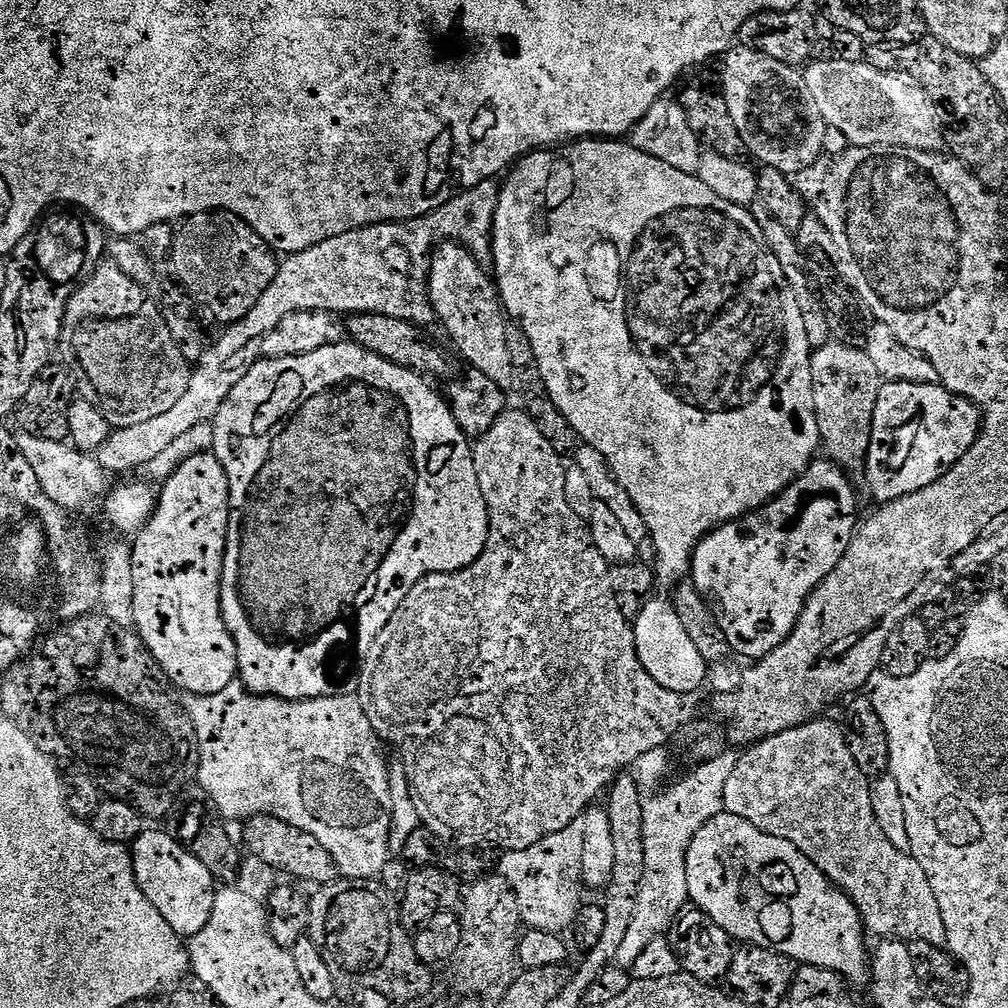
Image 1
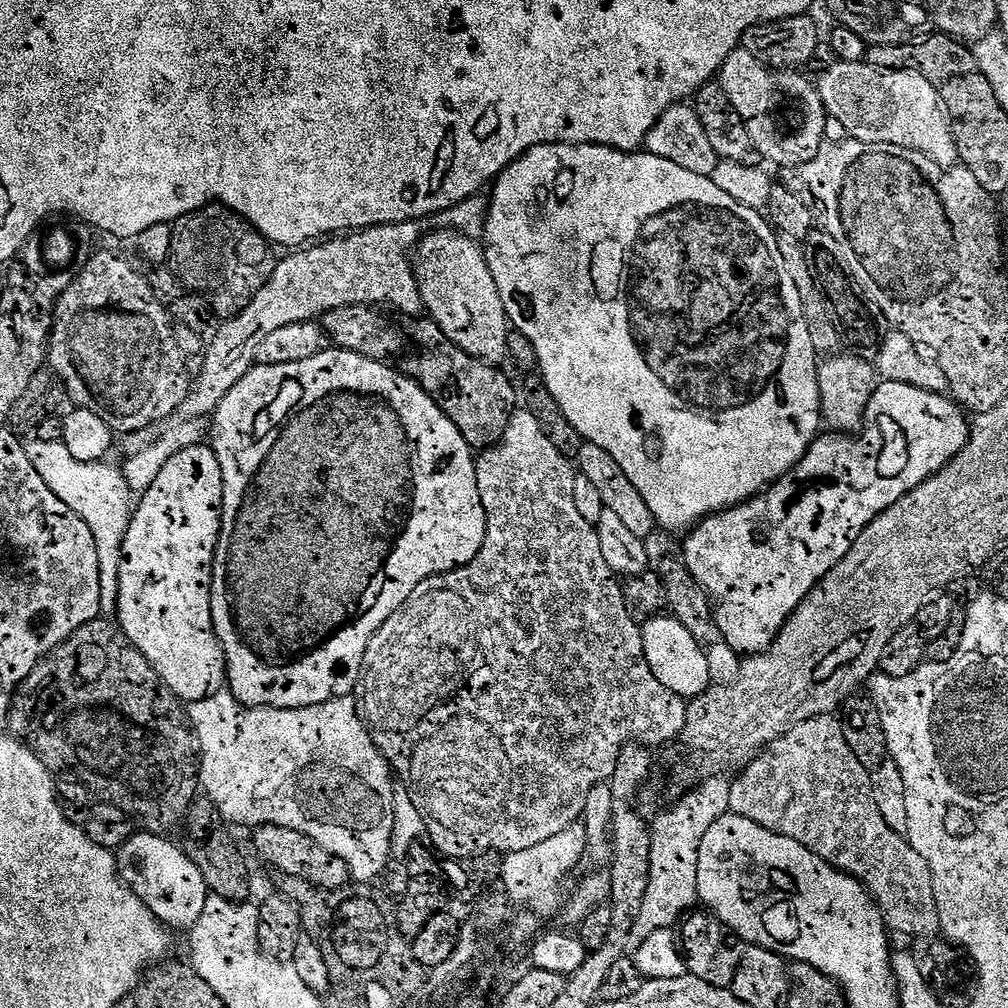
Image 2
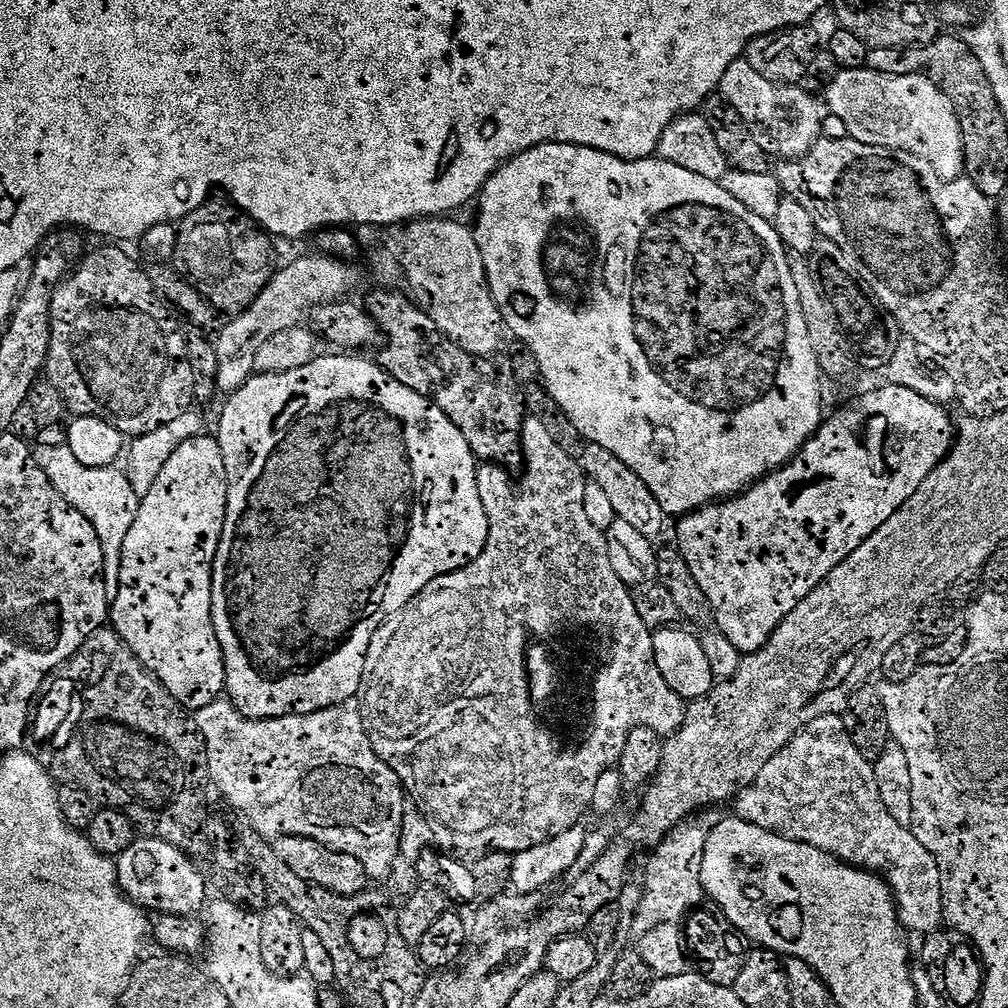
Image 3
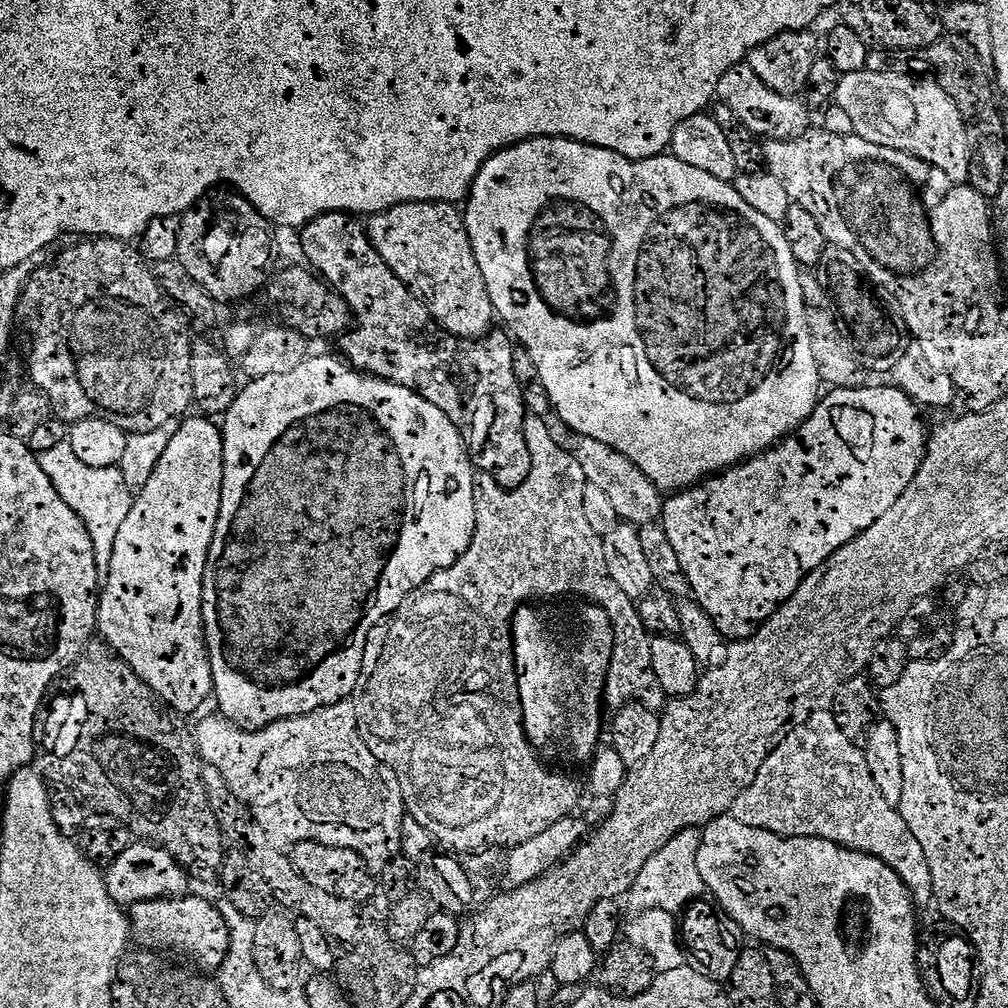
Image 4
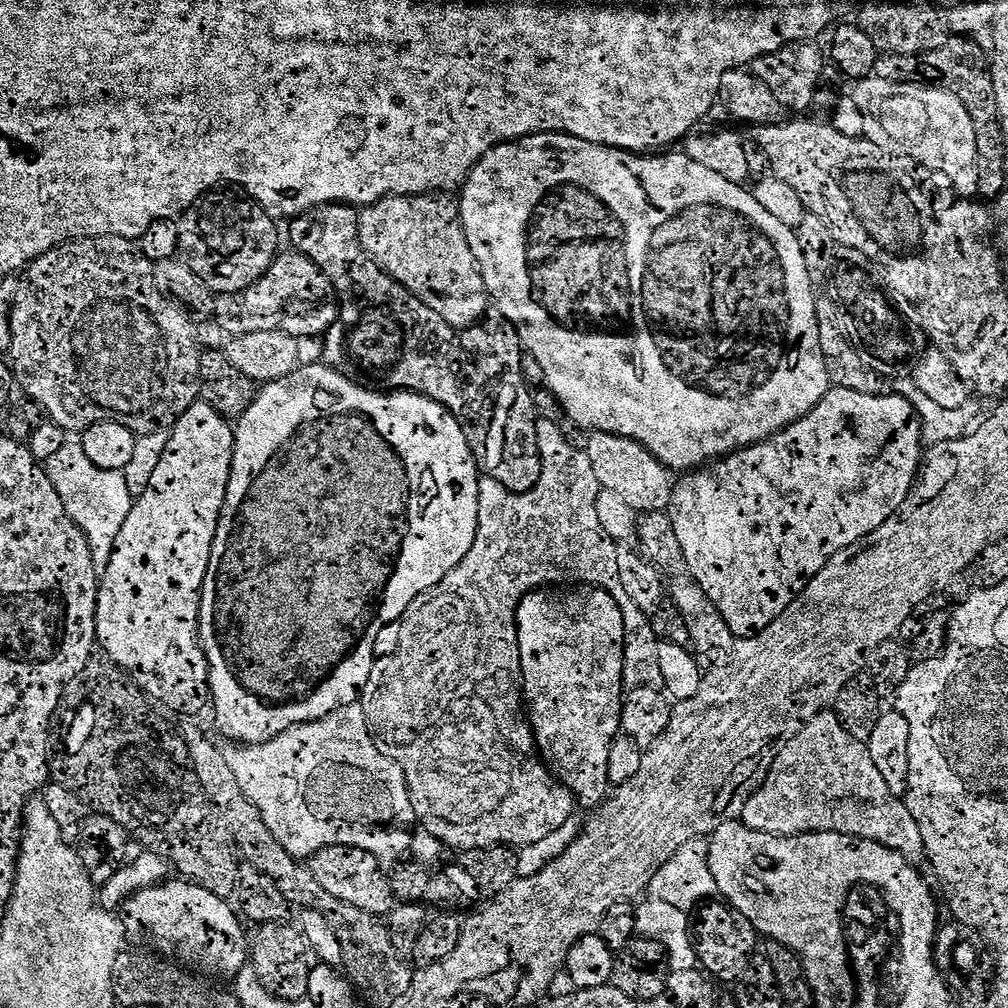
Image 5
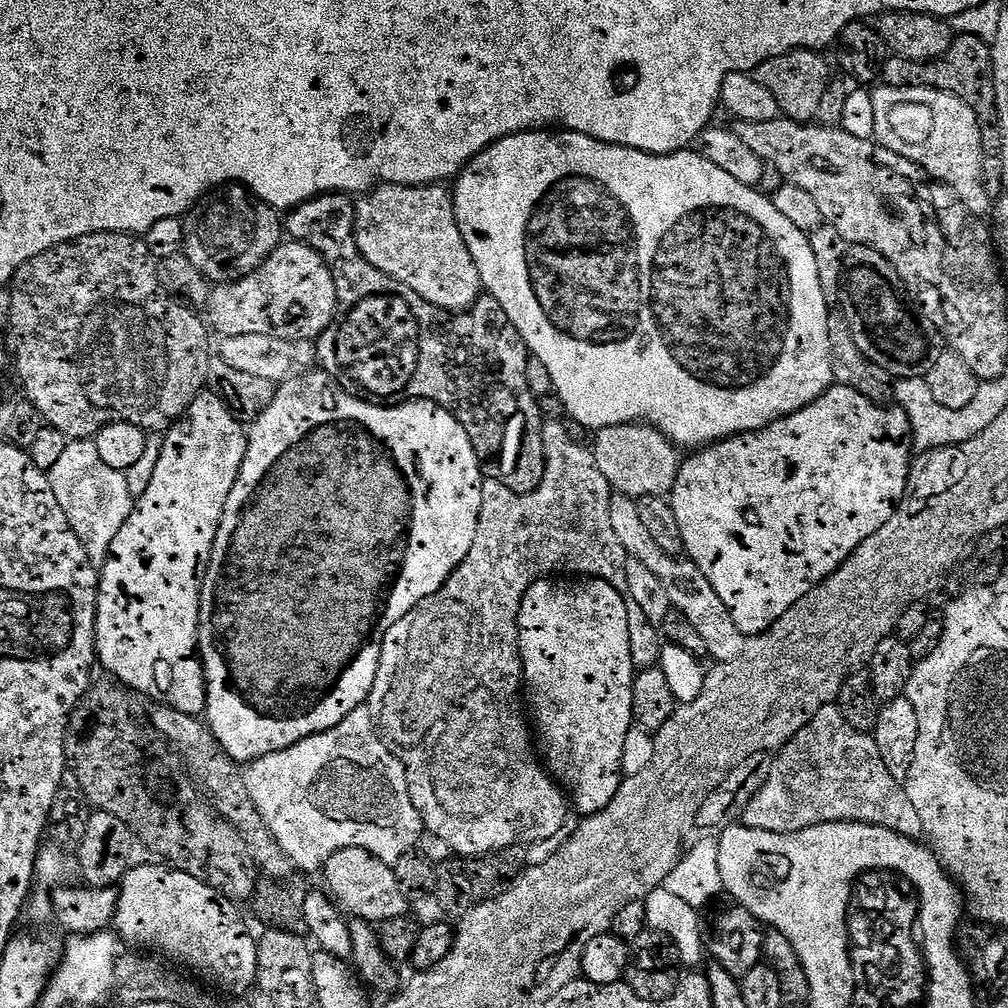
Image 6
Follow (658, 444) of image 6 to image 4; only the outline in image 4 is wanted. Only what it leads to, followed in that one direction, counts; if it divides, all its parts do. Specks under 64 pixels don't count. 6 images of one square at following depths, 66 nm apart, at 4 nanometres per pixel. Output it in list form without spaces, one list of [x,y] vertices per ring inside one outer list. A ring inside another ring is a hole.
[[[584,440],[582,446],[582,463],[589,481],[608,495],[621,521],[637,526],[652,526],[663,517],[666,500],[665,497],[660,497],[663,496],[661,489],[656,487],[655,482],[634,461],[597,440]]]

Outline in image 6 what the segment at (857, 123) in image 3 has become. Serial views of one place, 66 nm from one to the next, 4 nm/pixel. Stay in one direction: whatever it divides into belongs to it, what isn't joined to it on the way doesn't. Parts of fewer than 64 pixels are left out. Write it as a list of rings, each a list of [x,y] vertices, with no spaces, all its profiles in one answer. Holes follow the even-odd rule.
[[[879,86],[880,88],[871,89],[871,97],[874,108],[874,140],[884,148],[889,148],[894,154],[898,154],[902,158],[906,158],[910,162],[914,162],[925,173],[928,172],[936,180],[941,180],[958,199],[964,203],[964,208],[968,212],[973,212],[974,215],[980,216],[984,211],[987,213],[990,208],[990,194],[984,185],[984,161],[986,153],[984,153],[984,144],[980,141],[980,120],[976,117],[976,112],[964,100],[959,100],[959,95],[951,92],[941,92],[938,88],[925,88],[923,86]]]

